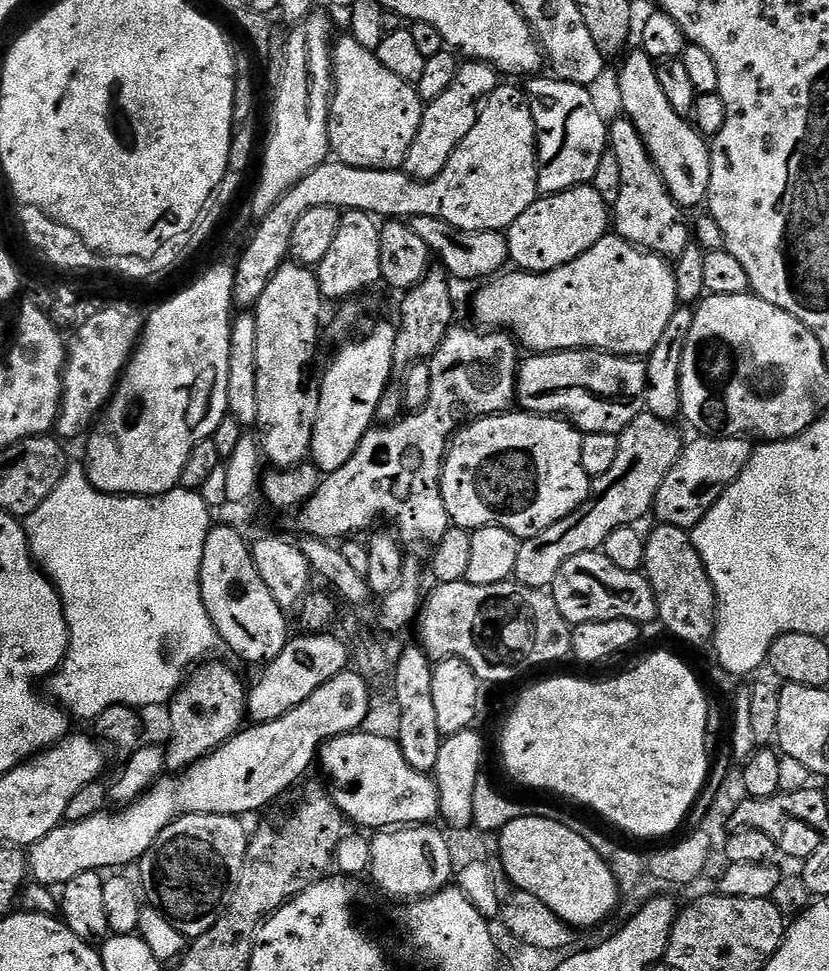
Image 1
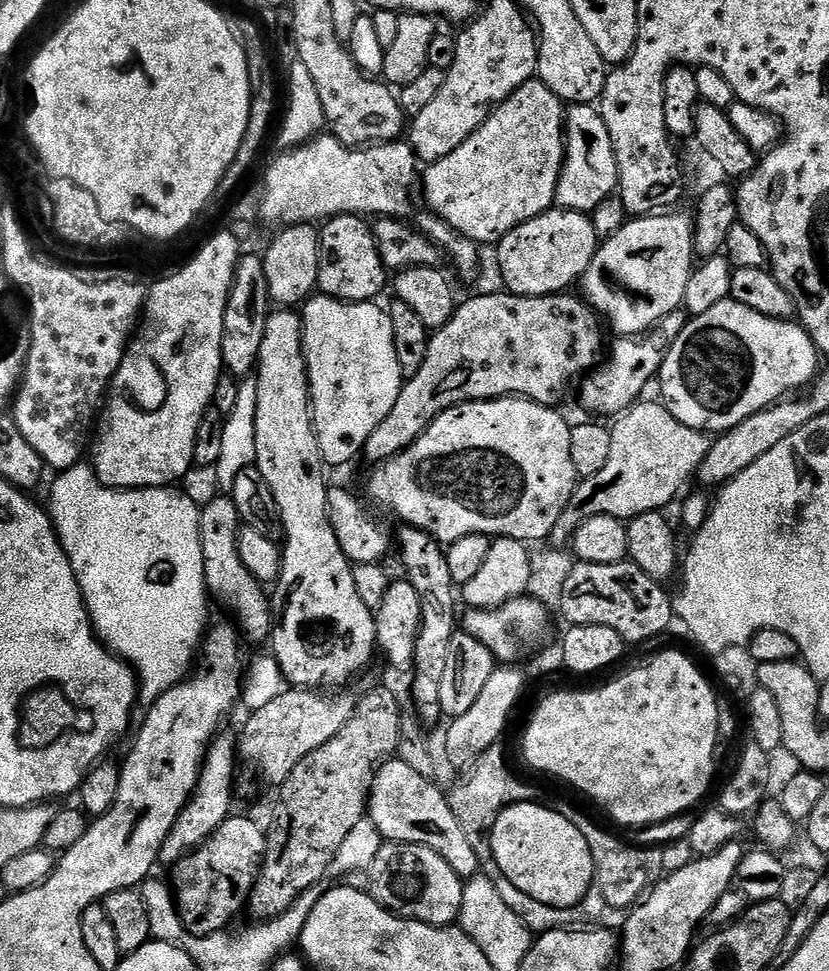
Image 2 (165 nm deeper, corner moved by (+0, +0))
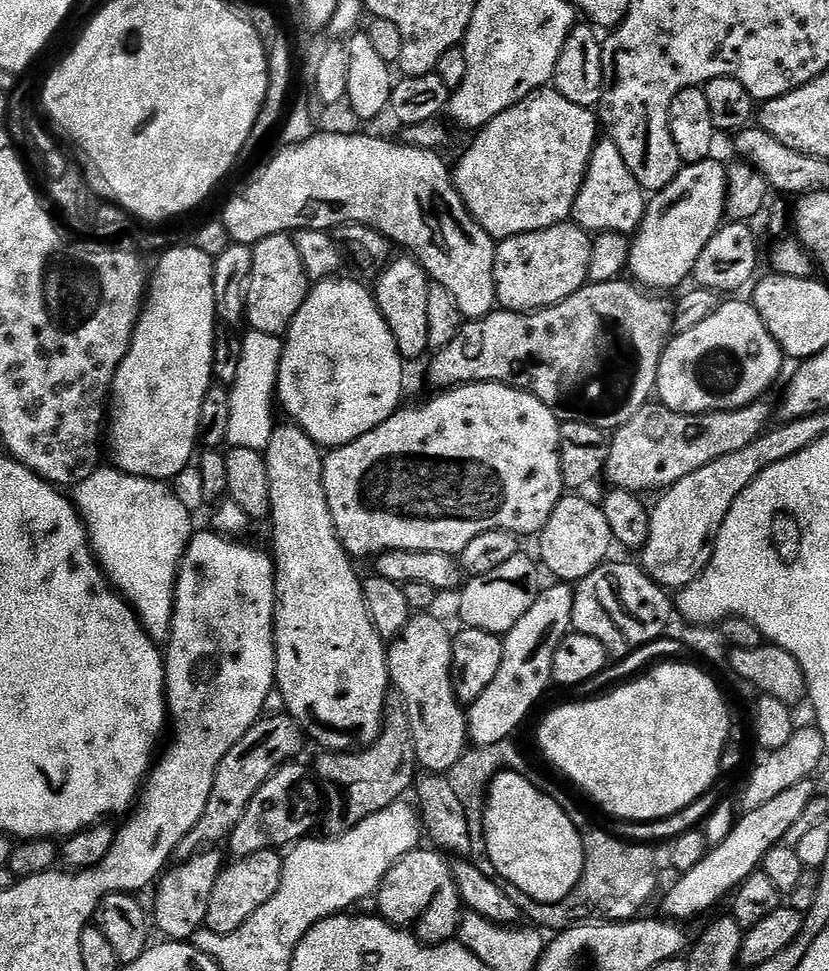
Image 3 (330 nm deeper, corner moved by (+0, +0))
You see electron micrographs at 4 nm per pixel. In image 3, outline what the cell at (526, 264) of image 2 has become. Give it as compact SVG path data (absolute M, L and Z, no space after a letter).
M574 222L499 241L494 262L499 307L509 312L536 312L570 298L570 294L589 283L591 249L592 236Z

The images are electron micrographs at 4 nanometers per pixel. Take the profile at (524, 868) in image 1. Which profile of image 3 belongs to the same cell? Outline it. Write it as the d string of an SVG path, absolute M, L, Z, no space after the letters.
M500 772L492 779L488 802L484 806L482 829L488 851L486 860L492 863L491 871L504 884L513 884L530 899L546 904L562 903L578 887L584 870L584 838L581 829L576 827L577 821L571 820L549 793L541 790L540 785L531 784L522 774Z

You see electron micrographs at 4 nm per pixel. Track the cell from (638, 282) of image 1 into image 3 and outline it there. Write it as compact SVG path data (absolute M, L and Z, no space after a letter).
M716 158L697 164L684 164L680 173L662 191L647 201L644 221L631 237L628 272L635 283L649 290L676 288L696 271L698 254L725 223L724 203L728 189L728 170Z

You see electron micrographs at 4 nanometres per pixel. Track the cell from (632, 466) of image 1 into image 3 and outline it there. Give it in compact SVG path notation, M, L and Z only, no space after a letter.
M761 398L738 410L702 414L675 412L663 406L644 408L626 426L611 433L604 476L612 488L624 488L628 492L667 490L674 482L682 482L686 474L694 474L694 470L714 462L714 458L722 458L722 454L743 450L767 432L774 420L774 408L766 401Z

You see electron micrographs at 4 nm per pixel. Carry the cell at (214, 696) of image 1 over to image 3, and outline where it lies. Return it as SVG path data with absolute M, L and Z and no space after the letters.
M208 848L199 851L193 858L177 863L165 871L155 887L156 898L152 905L152 920L157 928L172 942L186 942L205 925L209 913L210 899L214 886L224 869L219 849Z

